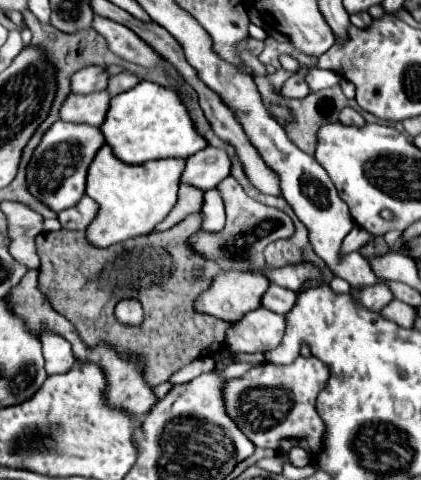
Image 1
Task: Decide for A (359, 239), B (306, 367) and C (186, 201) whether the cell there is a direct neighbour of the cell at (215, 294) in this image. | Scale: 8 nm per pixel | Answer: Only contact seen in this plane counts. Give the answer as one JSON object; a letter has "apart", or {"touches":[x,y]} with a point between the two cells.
{"A":"apart","B":"apart","C":"apart"}

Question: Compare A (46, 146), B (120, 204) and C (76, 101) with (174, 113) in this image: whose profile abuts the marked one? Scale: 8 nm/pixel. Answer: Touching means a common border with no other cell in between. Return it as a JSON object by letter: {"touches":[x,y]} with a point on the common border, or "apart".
{"A":{"touches":[102,135]},"B":{"touches":[140,163]},"C":{"touches":[106,111]}}

